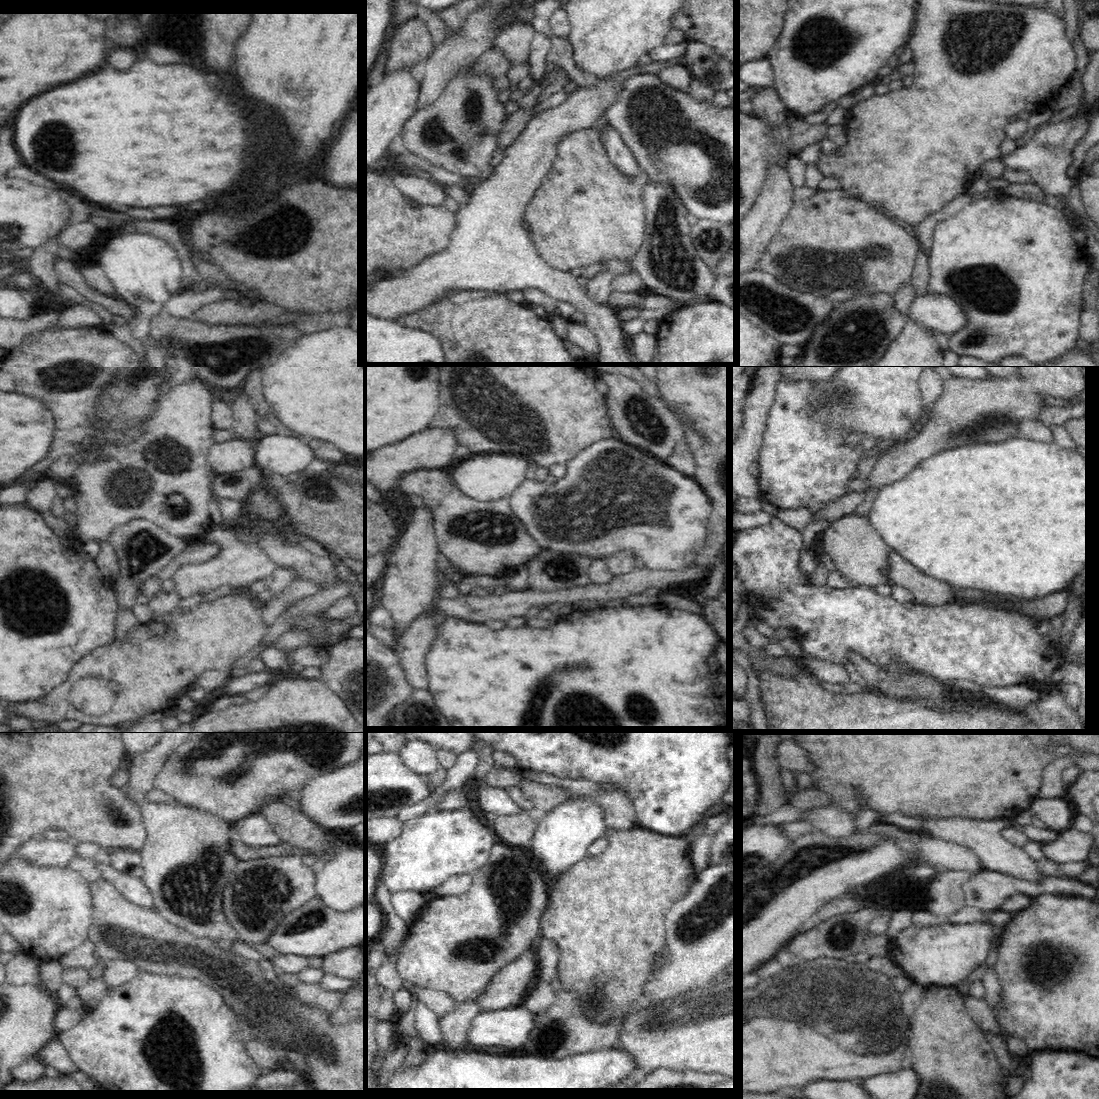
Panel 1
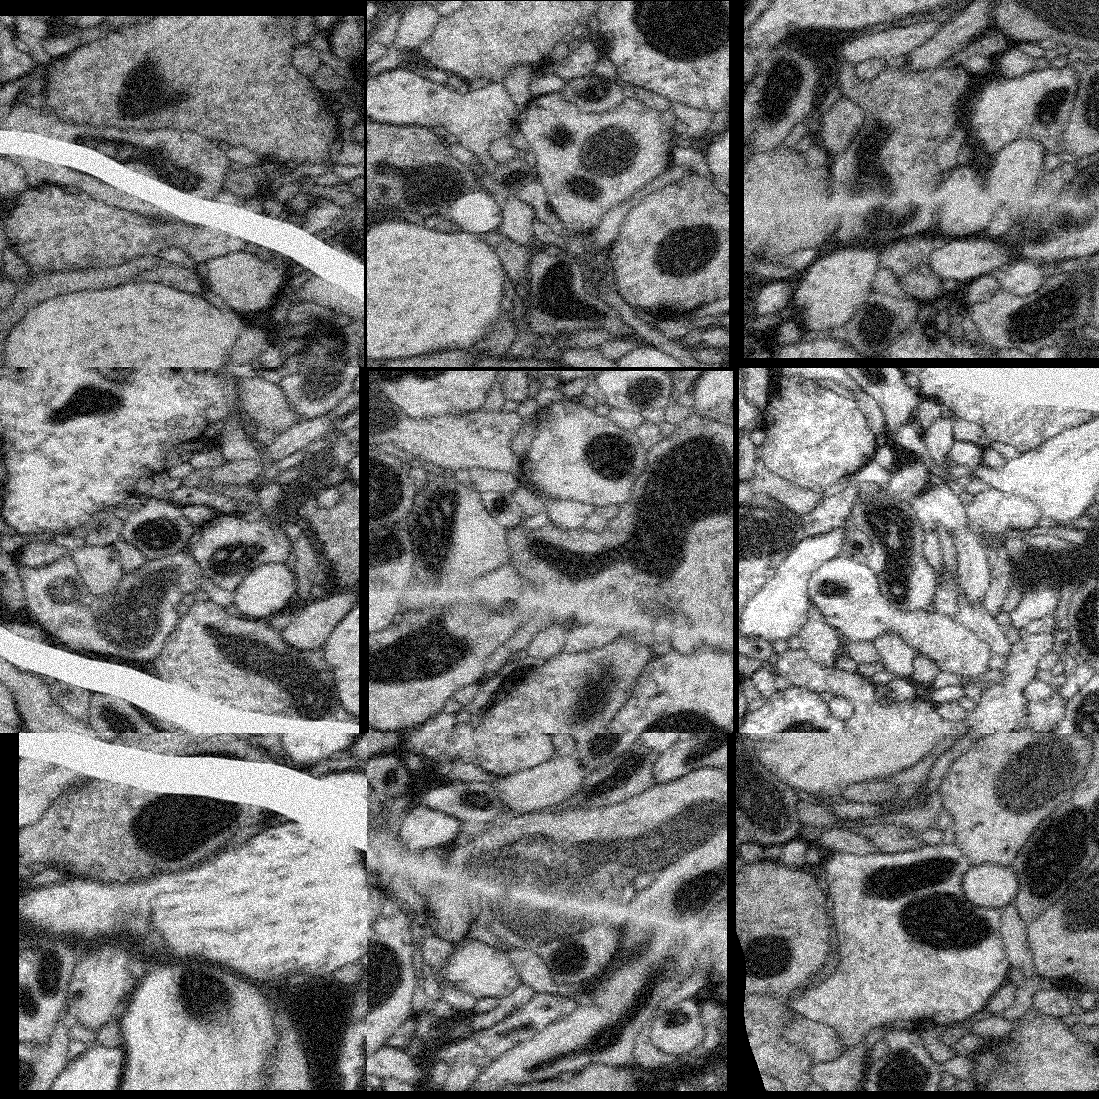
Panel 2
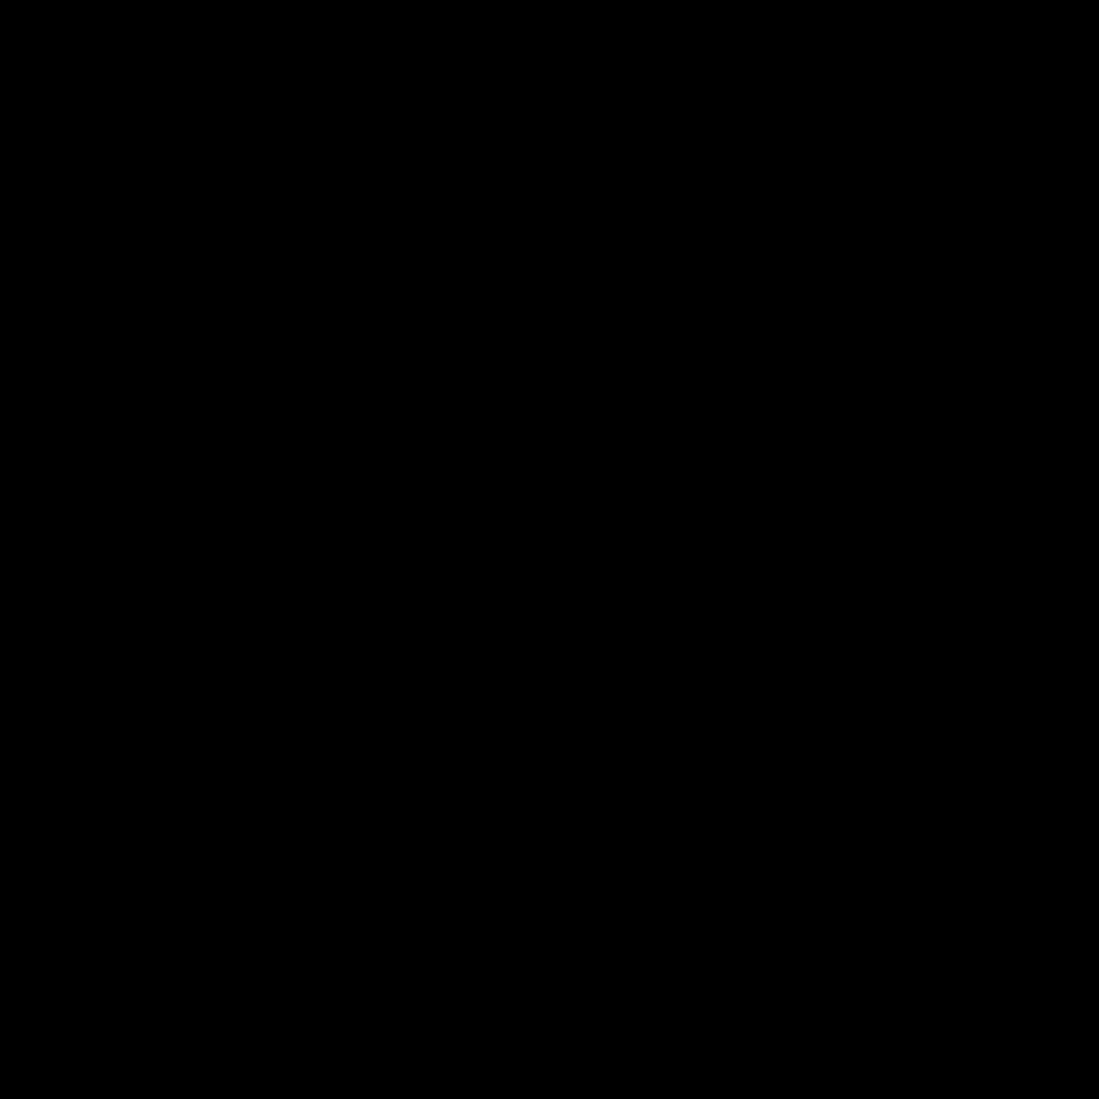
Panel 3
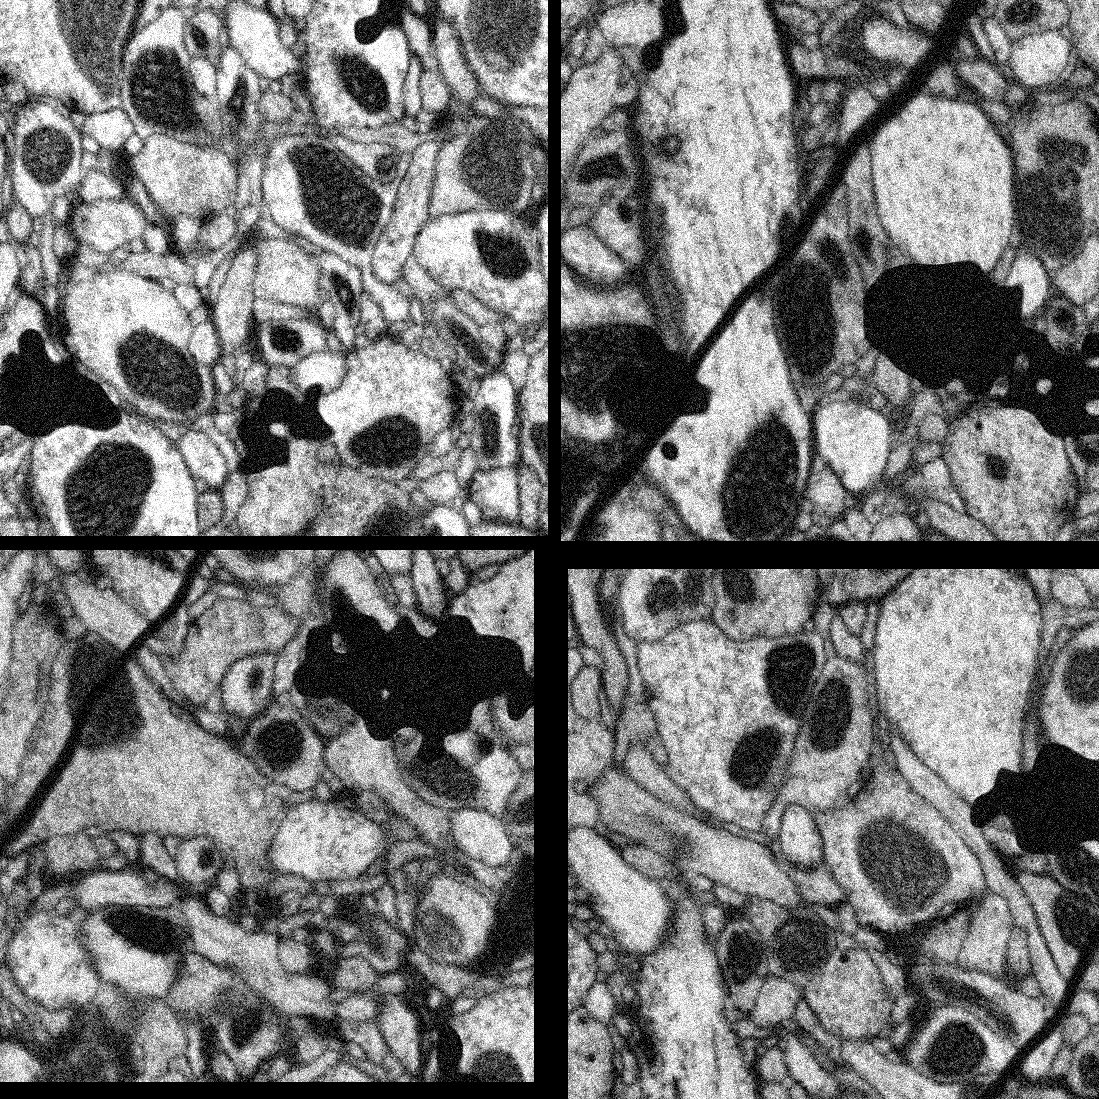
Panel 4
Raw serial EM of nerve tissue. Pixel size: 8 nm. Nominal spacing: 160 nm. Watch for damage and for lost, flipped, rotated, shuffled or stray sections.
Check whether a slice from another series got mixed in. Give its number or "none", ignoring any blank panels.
none

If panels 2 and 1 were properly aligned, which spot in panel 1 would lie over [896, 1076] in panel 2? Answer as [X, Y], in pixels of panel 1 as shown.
[1062, 144]

